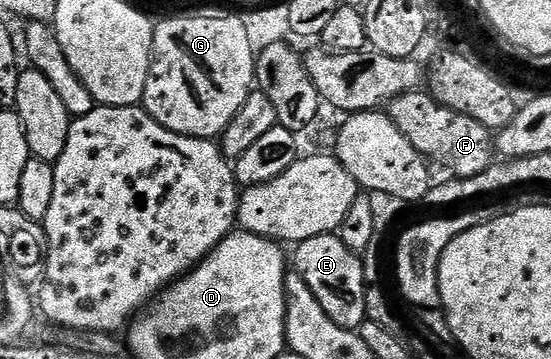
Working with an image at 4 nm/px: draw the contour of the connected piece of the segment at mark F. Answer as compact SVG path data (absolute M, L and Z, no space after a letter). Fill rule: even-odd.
M426 91L401 94L389 101L385 111L393 126L409 138L409 146L413 146L413 150L420 152L428 161L444 164L452 177L473 178L491 167L496 159L492 129L438 104Z

